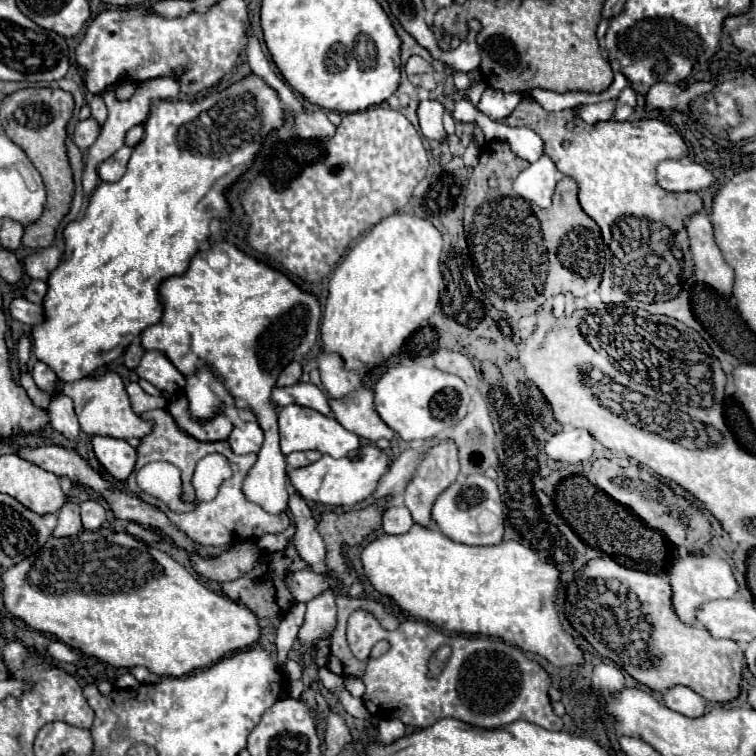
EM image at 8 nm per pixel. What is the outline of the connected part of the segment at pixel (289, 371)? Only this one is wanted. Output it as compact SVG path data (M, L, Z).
M293 361L293 363L289 363L289 367L285 367L285 371L279 375L277 385L279 385L279 387L291 387L291 385L299 383L299 379L301 379L301 365L299 365L297 361Z

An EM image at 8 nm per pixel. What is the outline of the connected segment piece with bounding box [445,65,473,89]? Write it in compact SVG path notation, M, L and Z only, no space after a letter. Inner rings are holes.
M445 65L445 69L451 73L451 77L453 77L453 83L455 83L455 87L457 89L465 89L465 87L469 87L473 81L465 75L465 73L461 73L461 71L455 71L455 69L451 69L449 65ZM457 73L457 75L455 75Z

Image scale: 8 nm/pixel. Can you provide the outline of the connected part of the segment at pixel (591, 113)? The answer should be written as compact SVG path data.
M605 101L605 103L597 103L597 105L577 105L573 107L573 111L577 113L577 117L581 117L585 123L593 125L599 121L609 121L615 109L615 101Z

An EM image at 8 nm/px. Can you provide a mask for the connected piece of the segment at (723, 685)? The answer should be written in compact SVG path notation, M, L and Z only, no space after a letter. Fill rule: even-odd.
M611 557L589 561L577 575L575 583L567 587L565 615L571 625L607 659L623 667L633 679L647 685L651 691L665 693L675 685L691 687L709 703L729 703L741 693L741 673L745 667L745 655L741 647L731 639L715 639L703 627L689 627L677 617L673 603L673 591L667 577L649 575L643 571L625 569Z

